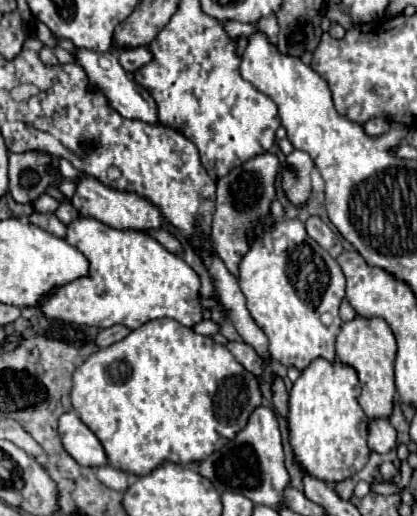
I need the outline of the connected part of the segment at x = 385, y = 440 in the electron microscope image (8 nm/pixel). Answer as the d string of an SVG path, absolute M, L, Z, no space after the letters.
M374 420L368 424L368 448L384 454L396 446L396 430L388 420Z

